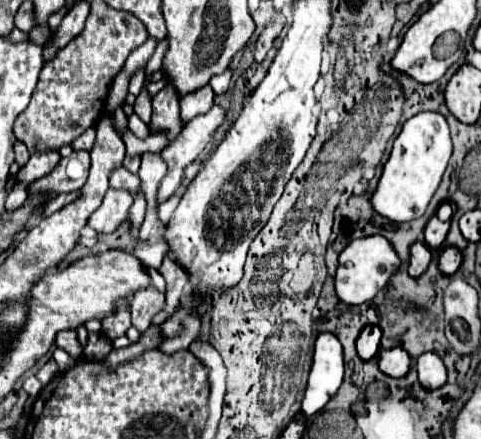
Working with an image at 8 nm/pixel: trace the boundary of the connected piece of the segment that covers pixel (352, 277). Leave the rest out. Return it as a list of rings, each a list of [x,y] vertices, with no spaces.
[[[382,235],[354,239],[338,255],[338,269],[334,277],[336,295],[346,305],[362,305],[370,301],[390,281],[392,273],[398,267],[400,267],[400,257],[396,255],[392,245]]]

